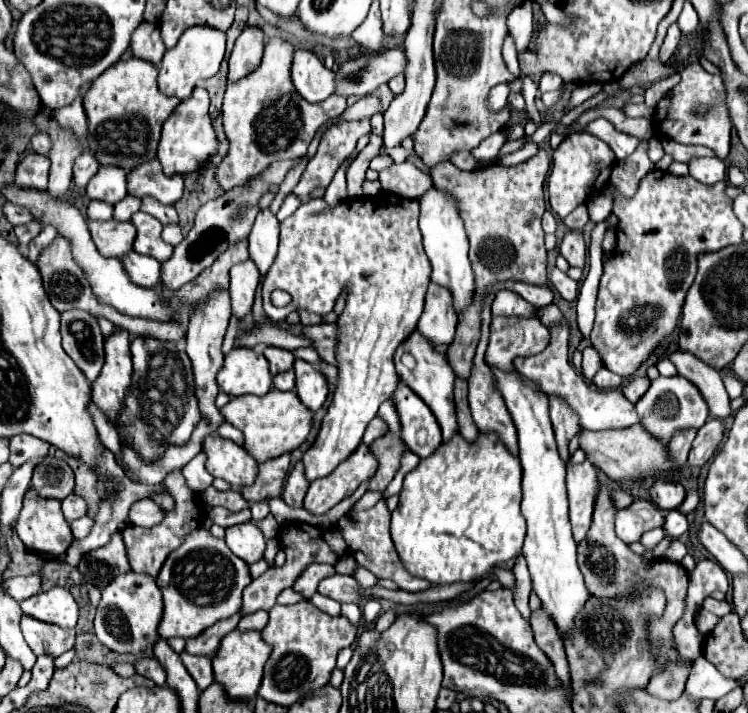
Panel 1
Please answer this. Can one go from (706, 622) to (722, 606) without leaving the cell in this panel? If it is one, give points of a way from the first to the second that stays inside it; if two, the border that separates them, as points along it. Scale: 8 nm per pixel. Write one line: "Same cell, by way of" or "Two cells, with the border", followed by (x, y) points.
Two cells, with the border (702, 608), (707, 609), (710, 613), (713, 613), (714, 615), (717, 615), (721, 618)

